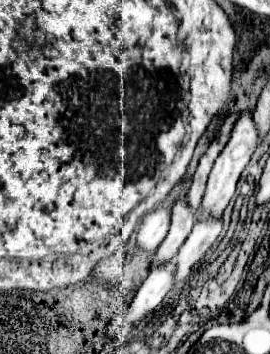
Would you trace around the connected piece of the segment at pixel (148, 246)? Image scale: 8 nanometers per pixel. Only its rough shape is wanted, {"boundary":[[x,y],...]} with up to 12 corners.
{"boundary":[[168,209],[148,213],[138,227],[138,247],[154,253],[170,225]]}

